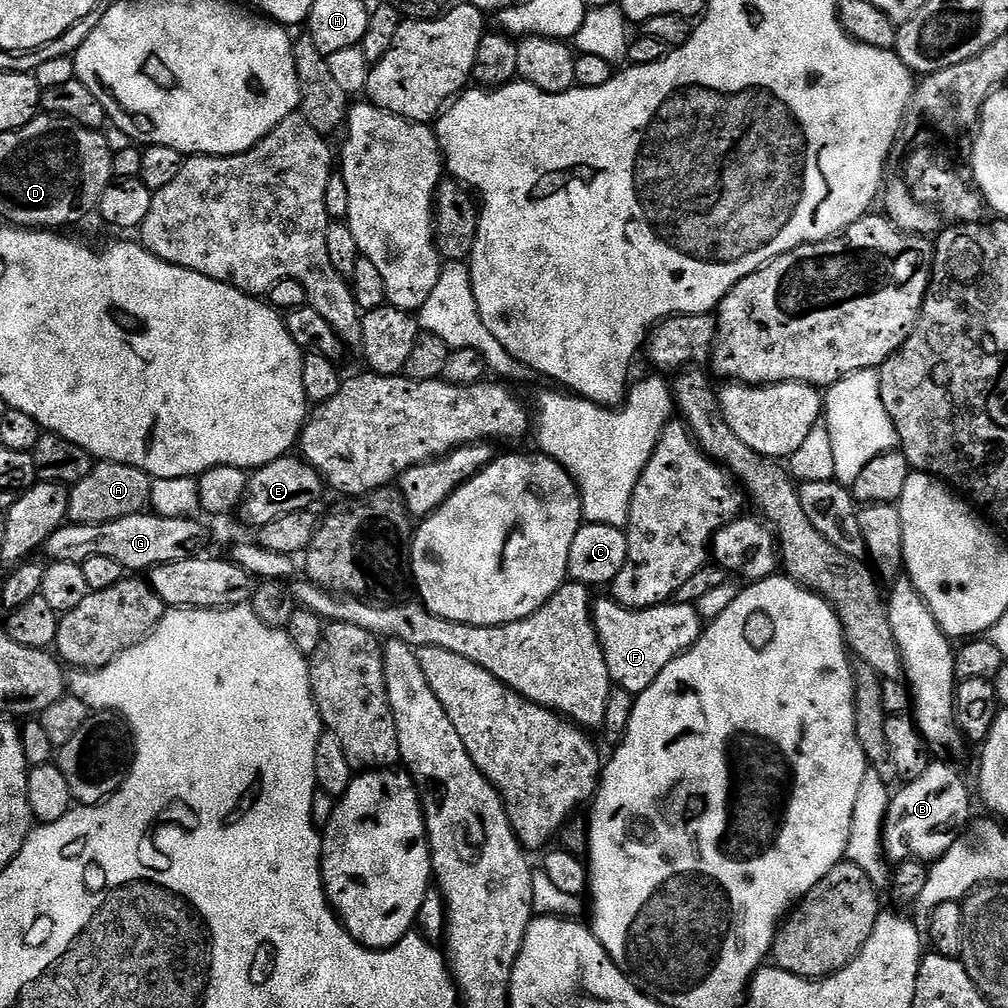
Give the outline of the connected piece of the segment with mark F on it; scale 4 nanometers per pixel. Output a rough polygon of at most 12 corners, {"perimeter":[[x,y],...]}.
{"perimeter":[[695,604],[624,608],[592,621],[613,685],[645,692],[702,631]]}

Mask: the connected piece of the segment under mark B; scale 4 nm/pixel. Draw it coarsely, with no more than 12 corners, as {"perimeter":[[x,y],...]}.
{"perimeter":[[956,768],[926,774],[891,797],[889,861],[931,862],[970,824]]}

